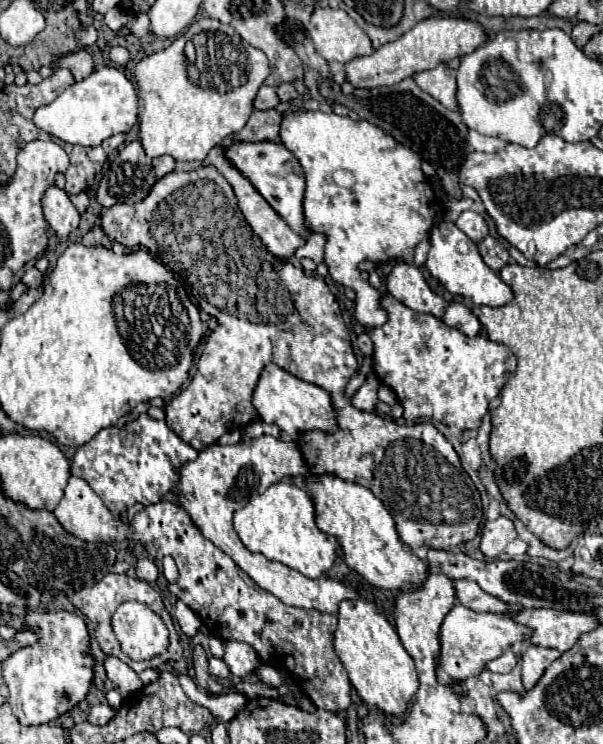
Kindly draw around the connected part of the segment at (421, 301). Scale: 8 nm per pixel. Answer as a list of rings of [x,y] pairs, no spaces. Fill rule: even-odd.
[[[399,261],[385,281],[389,295],[381,301],[381,307],[387,311],[387,321],[367,331],[373,341],[373,371],[377,379],[395,391],[409,423],[427,417],[455,425],[461,431],[477,429],[489,403],[515,371],[515,355],[507,345],[491,341],[485,333],[467,337],[459,329],[443,325],[437,317],[443,315],[445,301],[429,289],[419,267]]]

